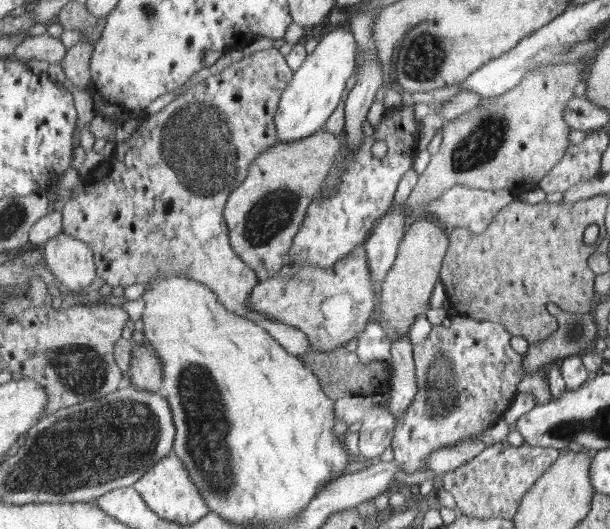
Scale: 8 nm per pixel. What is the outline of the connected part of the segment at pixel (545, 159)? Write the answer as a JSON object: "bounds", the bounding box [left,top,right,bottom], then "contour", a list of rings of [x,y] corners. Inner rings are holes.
{"bounds":[405,62,583,214],"contour":[[[560,62],[530,68],[512,89],[494,97],[480,99],[474,108],[458,115],[457,119],[446,122],[439,150],[432,156],[428,169],[418,176],[418,182],[405,203],[406,211],[416,214],[418,206],[434,203],[444,192],[458,184],[471,189],[507,189],[517,195],[533,190],[571,145],[568,142],[569,125],[564,120],[564,109],[566,102],[574,95],[572,87],[580,82],[583,63]]]}

